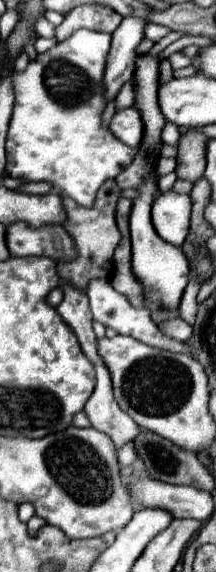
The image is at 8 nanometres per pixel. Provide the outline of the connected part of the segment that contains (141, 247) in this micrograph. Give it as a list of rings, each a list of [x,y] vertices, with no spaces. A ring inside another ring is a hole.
[[[154,170],[138,188],[138,196],[132,200],[134,208],[130,210],[130,234],[132,234],[132,270],[142,282],[142,286],[152,288],[152,298],[160,302],[164,308],[178,308],[182,292],[188,284],[188,258],[180,246],[164,242],[150,220],[150,208],[154,194],[158,190],[158,172]]]

